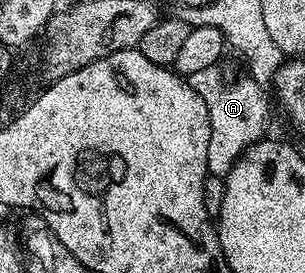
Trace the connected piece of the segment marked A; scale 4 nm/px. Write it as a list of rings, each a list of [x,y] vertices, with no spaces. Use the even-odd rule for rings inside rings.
[[[210,66],[201,72],[189,75],[193,92],[205,100],[209,108],[209,156],[207,157],[208,175],[226,176],[236,160],[253,143],[260,141],[267,130],[267,117],[271,114],[272,103],[264,87],[259,86],[250,76],[243,76],[236,82],[226,82],[219,66]]]

